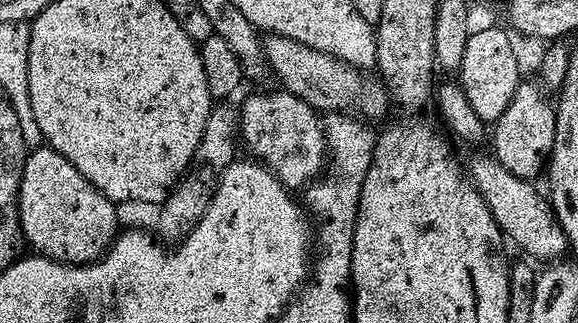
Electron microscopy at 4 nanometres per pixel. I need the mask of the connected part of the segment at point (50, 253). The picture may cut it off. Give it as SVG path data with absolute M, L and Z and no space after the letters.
M41 146L29 153L24 166L24 174L20 182L20 194L16 215L22 224L22 235L25 243L30 244L35 253L48 257L49 260L58 260L62 264L90 264L93 260L100 260L106 255L119 231L115 201L110 200L68 158L49 146Z

